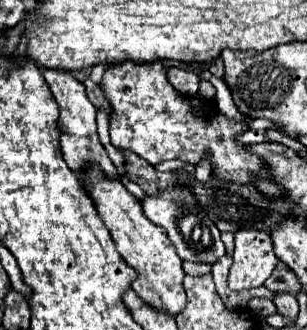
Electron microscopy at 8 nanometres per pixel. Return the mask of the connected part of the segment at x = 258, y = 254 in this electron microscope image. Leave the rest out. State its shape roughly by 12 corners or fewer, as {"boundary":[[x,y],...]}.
{"boundary":[[264,231],[234,233],[228,285],[264,285],[278,259]]}

